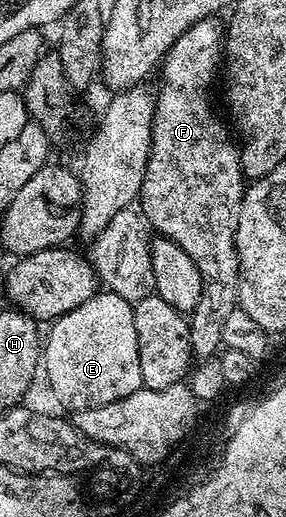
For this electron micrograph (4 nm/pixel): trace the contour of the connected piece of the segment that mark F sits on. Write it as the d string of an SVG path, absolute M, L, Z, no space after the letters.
M209 18L207 20L199 20L194 22L194 26L190 26L190 30L186 30L182 34L182 38L178 38L178 42L174 42L174 46L170 46L170 50L164 55L162 61L162 72L164 68L164 85L161 86L160 92L155 93L156 113L152 119L152 149L148 155L148 165L146 166L146 174L144 181L140 187L140 195L138 197L138 208L142 213L143 219L150 225L153 233L170 238L170 242L174 242L178 246L182 246L182 250L186 250L186 254L190 254L190 259L194 262L194 266L198 266L198 274L202 276L202 294L198 306L194 306L194 310L190 314L190 346L192 347L192 355L196 358L212 358L221 351L220 335L222 334L222 325L226 323L226 317L230 314L230 310L234 310L238 306L240 298L240 259L236 253L236 219L240 213L240 203L244 200L246 191L246 177L242 169L240 169L240 154L237 145L234 143L233 133L230 131L229 125L224 124L216 117L216 112L212 109L212 100L208 97L208 91L212 88L212 79L217 79L218 69L222 64L222 53L224 50L224 37L226 28L223 23L219 24L219 19Z

